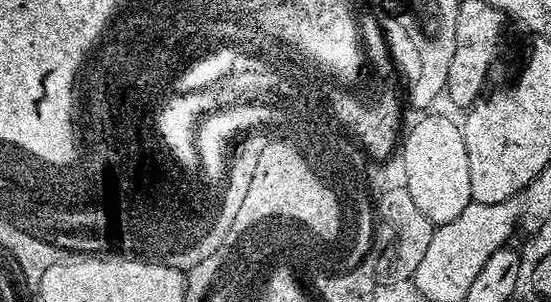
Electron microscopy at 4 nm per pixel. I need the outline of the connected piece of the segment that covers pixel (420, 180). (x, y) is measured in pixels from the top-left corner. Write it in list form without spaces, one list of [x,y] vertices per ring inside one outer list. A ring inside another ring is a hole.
[[[446,115],[424,116],[410,132],[408,130],[405,132],[400,143],[400,153],[401,151],[402,171],[406,174],[404,186],[412,195],[412,201],[416,201],[416,209],[420,209],[420,213],[427,215],[432,224],[437,225],[452,221],[472,201],[467,153],[464,149],[462,129],[457,122],[453,123]]]

